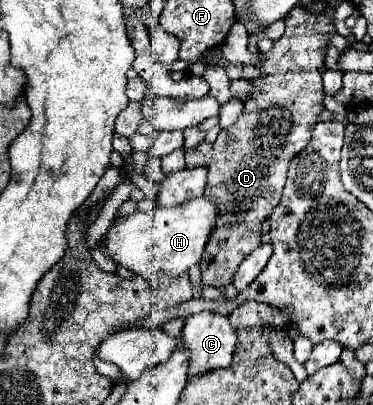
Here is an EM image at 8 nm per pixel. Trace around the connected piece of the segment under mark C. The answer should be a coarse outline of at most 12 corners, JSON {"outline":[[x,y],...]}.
{"outline":[[225,315],[185,319],[179,347],[187,375],[229,367],[237,345]]}

